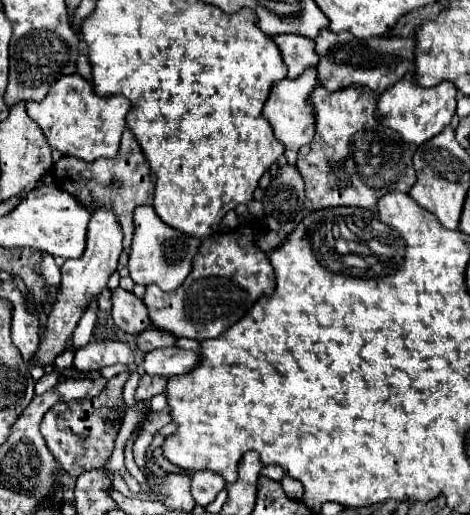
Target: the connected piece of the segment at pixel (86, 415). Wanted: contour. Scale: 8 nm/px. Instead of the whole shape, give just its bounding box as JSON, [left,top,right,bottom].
[41,371,129,477]

